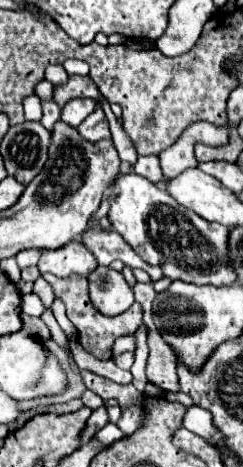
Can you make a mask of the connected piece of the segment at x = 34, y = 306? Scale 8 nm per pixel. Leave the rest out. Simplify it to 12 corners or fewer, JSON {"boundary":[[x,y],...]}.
{"boundary":[[35,294],[21,296],[21,308],[27,316],[41,316],[43,304]]}

